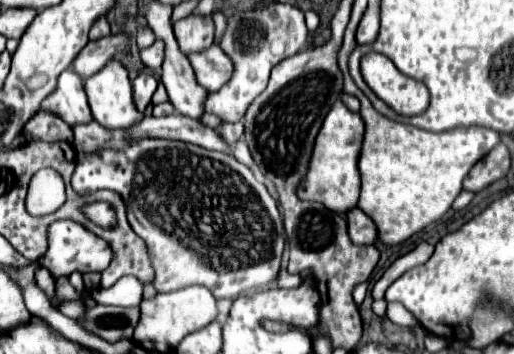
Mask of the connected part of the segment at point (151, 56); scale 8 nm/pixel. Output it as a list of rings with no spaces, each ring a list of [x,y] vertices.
[[[155,40],[153,46],[149,46],[145,50],[139,50],[139,54],[141,54],[141,60],[143,60],[143,64],[147,68],[159,72],[161,70],[161,62],[165,58],[165,44],[161,40]]]

